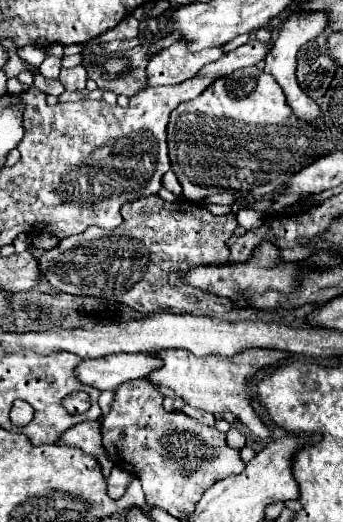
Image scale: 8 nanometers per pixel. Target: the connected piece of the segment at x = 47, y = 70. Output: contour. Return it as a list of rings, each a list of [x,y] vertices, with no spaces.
[[[48,55],[40,65],[40,73],[48,79],[58,79],[60,69],[62,69],[62,57],[56,57],[56,55]]]

